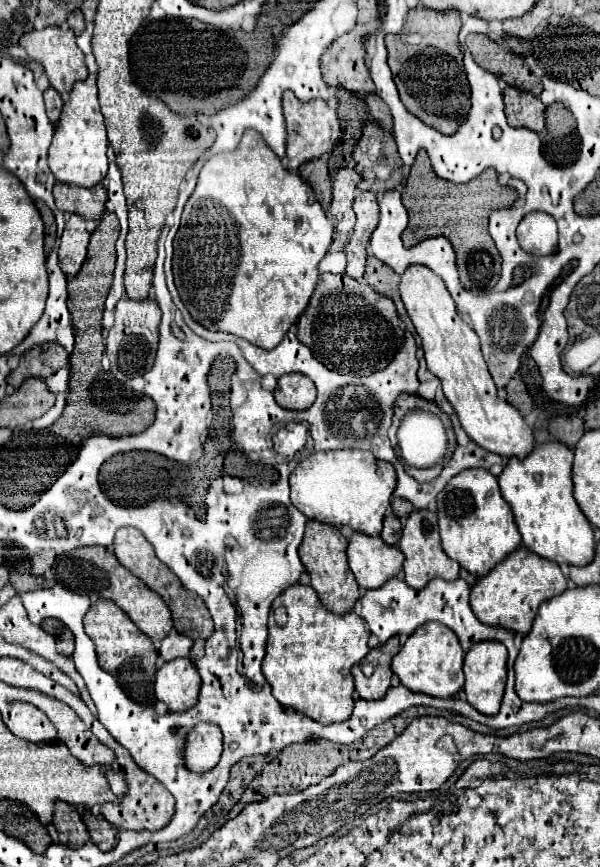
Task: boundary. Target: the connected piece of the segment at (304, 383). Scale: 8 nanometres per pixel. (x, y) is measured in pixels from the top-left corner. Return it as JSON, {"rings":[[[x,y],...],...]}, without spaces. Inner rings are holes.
{"rings":[[[294,372],[278,378],[274,398],[284,408],[304,410],[304,408],[310,408],[316,400],[316,386],[306,376],[300,376],[298,372]]]}

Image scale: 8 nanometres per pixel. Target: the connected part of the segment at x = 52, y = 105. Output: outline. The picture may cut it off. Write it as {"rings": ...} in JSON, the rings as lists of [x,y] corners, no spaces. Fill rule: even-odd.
{"rings":[[[50,86],[50,88],[46,88],[46,92],[44,92],[44,102],[46,102],[48,118],[56,124],[56,122],[58,122],[58,116],[60,116],[60,110],[62,110],[62,104],[64,104],[62,96]]]}

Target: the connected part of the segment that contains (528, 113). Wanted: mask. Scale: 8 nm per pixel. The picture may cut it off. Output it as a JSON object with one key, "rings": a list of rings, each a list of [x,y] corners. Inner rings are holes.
{"rings":[[[506,88],[504,90],[504,112],[508,118],[508,124],[514,128],[530,128],[534,132],[542,132],[546,124],[544,110],[546,106],[540,102],[540,98],[532,96],[530,92],[518,90],[518,88]]]}

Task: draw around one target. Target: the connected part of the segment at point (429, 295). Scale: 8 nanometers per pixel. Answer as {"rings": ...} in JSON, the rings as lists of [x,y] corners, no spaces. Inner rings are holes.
{"rings":[[[414,264],[402,274],[400,294],[406,312],[422,338],[428,370],[440,378],[444,396],[458,412],[460,424],[470,440],[500,456],[524,458],[534,448],[532,428],[524,422],[522,414],[508,404],[508,400],[498,398],[496,384],[480,352],[480,340],[476,332],[458,318],[456,304],[444,288],[444,280],[440,280],[440,276],[436,276],[430,268]]]}

